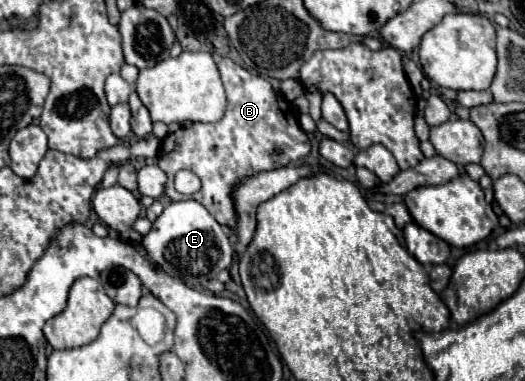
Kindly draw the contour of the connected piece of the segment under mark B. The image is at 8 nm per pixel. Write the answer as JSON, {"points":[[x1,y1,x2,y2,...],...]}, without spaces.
{"points":[[219,59,219,73,227,89,227,111,223,119,215,123,193,123,191,127,181,127,161,141,157,155,157,165,167,173,165,195,171,201,183,201,185,197,175,191,173,177,177,171,187,169,201,179,201,189,191,195,199,201,223,227,229,225,237,229,237,219,233,219,233,203,229,203,229,187,243,179,245,175,257,175,257,171,273,171,279,165,297,163,309,155,309,139,299,127,295,113,283,109,281,105,291,105,273,85,251,75,241,65,231,59]]}

